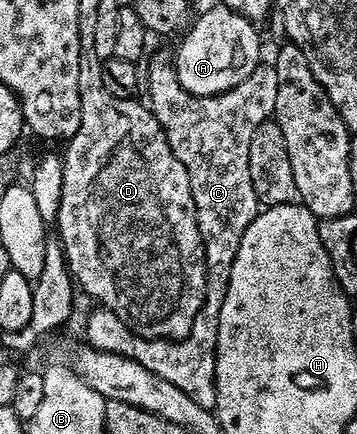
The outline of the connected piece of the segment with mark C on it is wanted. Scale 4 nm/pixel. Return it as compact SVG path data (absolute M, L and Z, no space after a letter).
M157 56L149 64L149 76L147 72L147 88L149 84L149 100L147 99L147 107L153 113L153 117L159 122L159 126L165 131L167 142L171 146L171 150L175 154L175 158L179 158L179 162L183 162L183 166L187 170L187 178L191 178L191 194L195 198L195 210L197 211L197 221L199 222L199 234L201 240L205 244L205 301L199 310L199 314L195 314L195 322L191 326L191 330L187 334L187 338L182 340L145 340L142 336L137 336L127 327L125 323L117 317L110 308L104 306L94 307L90 320L87 322L87 330L84 339L87 344L99 351L114 352L115 355L123 355L135 362L139 362L141 366L145 366L147 370L153 371L159 378L166 379L167 382L174 383L175 386L183 390L189 398L193 398L201 407L213 410L217 407L217 383L215 382L215 362L217 361L217 331L219 330L219 310L223 310L223 298L227 294L227 286L229 285L229 275L231 274L231 266L235 262L235 254L239 254L239 242L243 242L243 234L247 230L247 226L251 226L251 222L258 214L259 205L255 198L255 188L251 186L251 170L249 169L249 151L251 150L251 134L255 134L255 126L259 126L265 120L270 119L273 115L273 107L275 106L275 94L277 93L277 70L274 65L267 65L262 62L257 65L252 74L239 86L233 87L229 91L225 91L218 96L193 96L187 90L183 90L183 86L177 77L177 70L172 59L164 60L163 57Z

